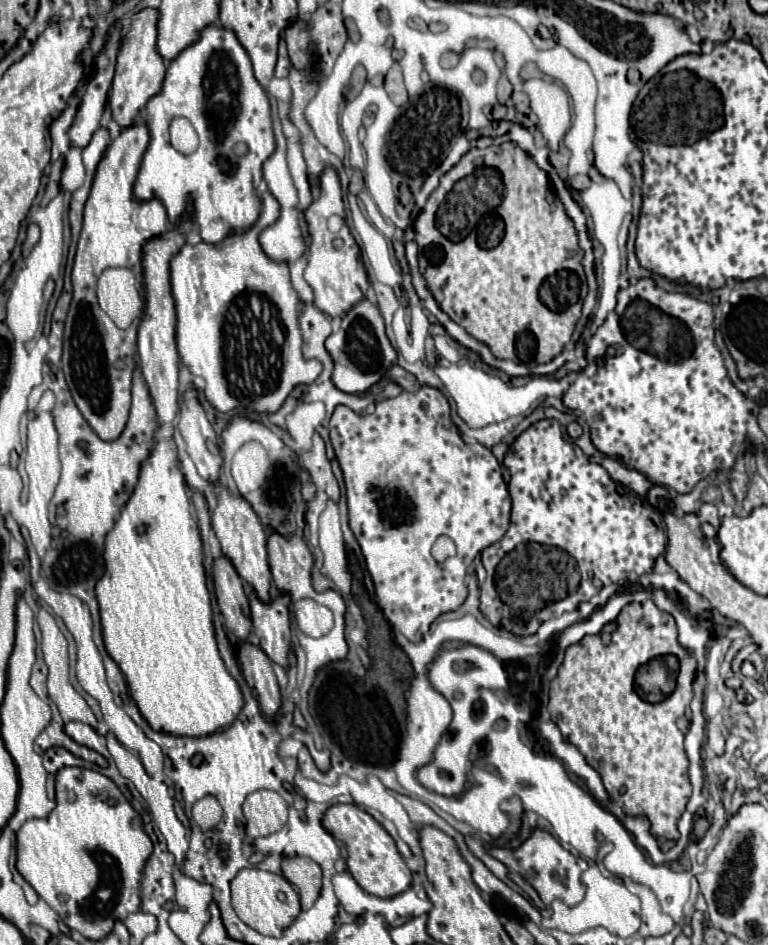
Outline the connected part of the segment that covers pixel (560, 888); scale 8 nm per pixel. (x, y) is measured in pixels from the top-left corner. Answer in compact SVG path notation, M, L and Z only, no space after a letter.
M536 829L532 833L532 837L528 841L524 841L520 845L520 849L516 849L516 851L510 851L510 849L492 849L492 855L496 859L500 859L508 869L526 875L528 881L540 893L540 899L546 905L552 903L554 899L562 899L566 905L574 907L586 895L586 887L580 883L580 875L582 875L582 871L586 871L588 863L582 857L574 857L572 853L568 853L566 849L562 849L562 845L550 833L546 833L546 831Z

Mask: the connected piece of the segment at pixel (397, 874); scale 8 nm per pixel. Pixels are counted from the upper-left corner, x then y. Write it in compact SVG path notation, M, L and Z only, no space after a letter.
M336 803L332 805L326 815L324 821L326 829L338 837L346 849L348 849L348 871L352 873L352 877L358 881L358 885L370 893L370 895L378 895L382 899L388 897L396 897L404 891L410 889L412 885L412 873L408 869L408 865L404 863L402 855L396 849L394 839L388 835L388 831L364 809L356 807L356 805L342 805Z

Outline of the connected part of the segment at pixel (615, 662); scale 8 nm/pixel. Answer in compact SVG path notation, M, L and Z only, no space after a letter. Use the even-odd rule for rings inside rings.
M648 599L648 601L644 601L642 605L640 605L640 603L630 603L630 605L626 605L626 607L622 609L622 613L618 615L618 619L614 621L614 625L606 625L606 629L604 629L602 633L610 635L610 643L608 643L608 645L606 645L600 637L598 637L598 639L584 637L578 645L570 645L570 647L566 649L564 663L560 665L560 671L558 671L558 675L556 675L556 679L552 681L552 687L550 687L550 703L548 703L548 711L550 711L552 721L558 725L558 729L560 729L560 733L562 733L564 741L572 743L572 745L574 745L574 747L576 747L576 749L578 749L578 751L586 757L586 763L588 763L592 769L596 769L596 771L600 773L602 783L604 783L604 787L606 787L606 791L608 791L608 795L610 795L610 799L612 799L616 805L620 805L620 807L624 809L624 813L626 813L626 815L630 815L630 817L638 817L638 815L646 817L646 819L650 821L650 833L652 833L652 835L654 835L660 843L672 845L672 843L676 843L676 841L678 841L678 837L680 837L676 823L678 823L680 815L684 813L686 803L688 803L690 793L692 793L692 787L690 787L690 781L688 781L688 757L684 749L685 733L687 733L688 730L679 729L678 727L683 726L678 725L678 721L685 718L689 723L692 717L690 703L692 700L692 681L694 681L696 665L694 665L694 659L690 657L690 653L686 653L686 651L678 645L674 619L672 619L668 613L660 613L660 611L654 607L654 601L650 601L650 599ZM660 655L676 655L676 657L678 657L678 661L680 661L678 685L676 685L674 693L672 693L666 701L662 701L662 703L654 703L654 705L652 705L652 703L646 703L646 701L642 701L642 699L638 699L638 697L636 697L636 691L634 691L634 673L636 673L638 665L648 663L650 659L660 657Z

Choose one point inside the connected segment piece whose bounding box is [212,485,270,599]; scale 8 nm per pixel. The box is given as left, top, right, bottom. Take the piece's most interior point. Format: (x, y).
(243, 540)

